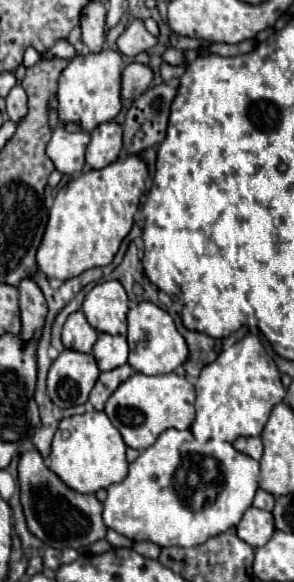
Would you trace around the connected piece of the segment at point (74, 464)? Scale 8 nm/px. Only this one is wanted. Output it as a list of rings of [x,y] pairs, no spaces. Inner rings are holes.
[[[104,411],[66,417],[60,421],[52,441],[50,469],[64,481],[64,485],[78,493],[96,493],[98,489],[108,489],[110,485],[124,481],[128,475],[126,443]]]

